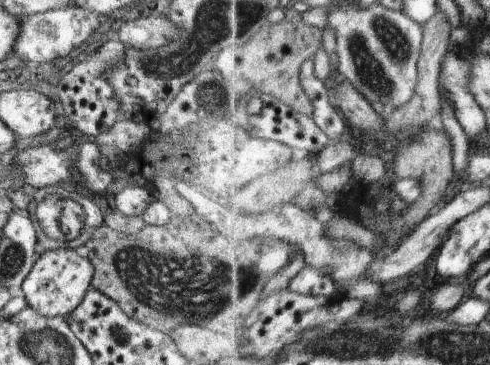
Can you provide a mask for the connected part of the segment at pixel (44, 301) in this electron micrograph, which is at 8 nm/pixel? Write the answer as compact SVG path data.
M58 248L45 251L38 259L21 285L25 306L38 310L46 317L65 316L81 304L92 286L95 269L88 258L82 258L75 249Z

